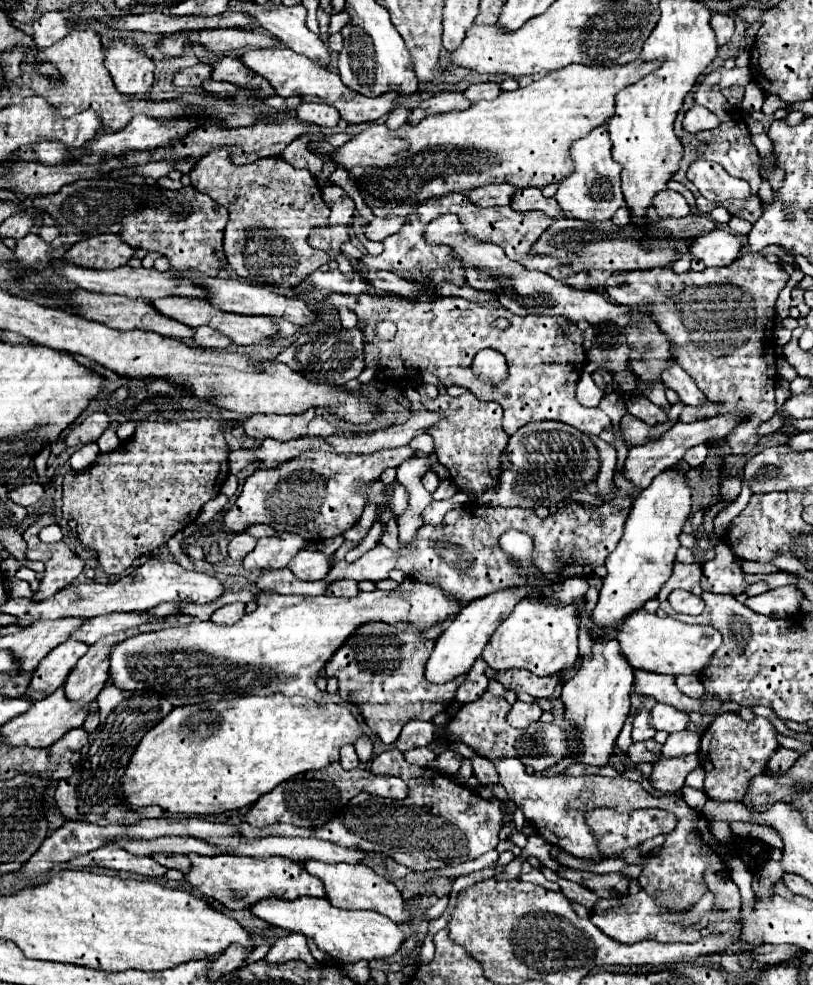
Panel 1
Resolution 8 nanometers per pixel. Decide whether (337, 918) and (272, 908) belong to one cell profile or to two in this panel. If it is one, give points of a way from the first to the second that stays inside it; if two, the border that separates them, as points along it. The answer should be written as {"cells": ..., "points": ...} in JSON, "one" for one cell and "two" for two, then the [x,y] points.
{"cells":"one","points":[[304,916]]}

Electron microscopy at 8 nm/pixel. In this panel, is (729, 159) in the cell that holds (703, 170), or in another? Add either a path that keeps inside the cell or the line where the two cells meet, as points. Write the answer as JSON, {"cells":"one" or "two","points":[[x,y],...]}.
{"cells":"two","points":[[751,193],[750,184],[747,181],[732,177],[722,165],[715,161],[696,161],[690,165],[686,173]]}

